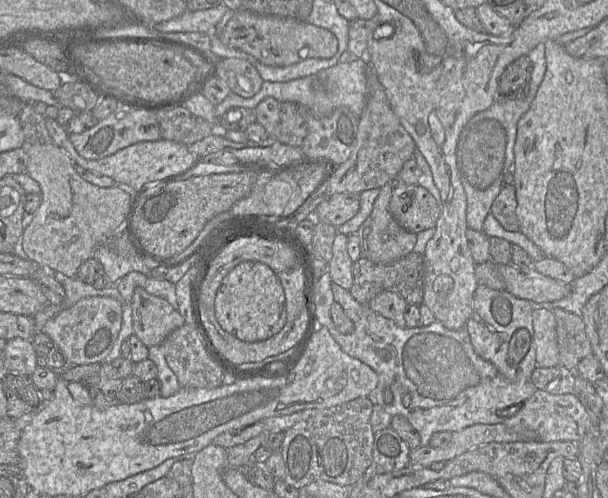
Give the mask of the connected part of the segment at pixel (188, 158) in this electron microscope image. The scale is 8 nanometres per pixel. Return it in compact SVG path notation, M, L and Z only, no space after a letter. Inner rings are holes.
M45 118L45 124L53 143L64 151L76 165L100 175L111 177L117 183L116 186L126 188L133 195L151 190L168 178L182 173L199 158L189 151L188 146L161 138L157 141L138 142L107 157L88 160L76 151L65 127L60 125L56 119Z

